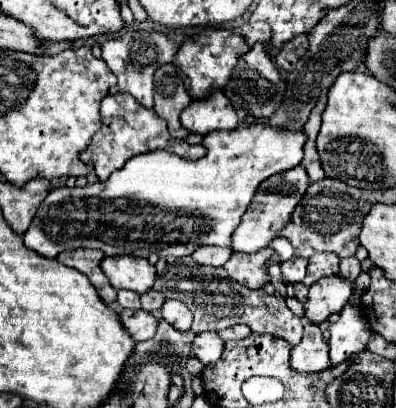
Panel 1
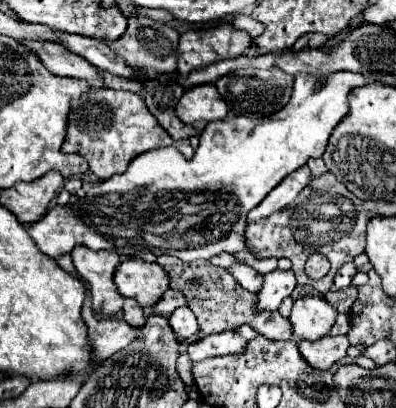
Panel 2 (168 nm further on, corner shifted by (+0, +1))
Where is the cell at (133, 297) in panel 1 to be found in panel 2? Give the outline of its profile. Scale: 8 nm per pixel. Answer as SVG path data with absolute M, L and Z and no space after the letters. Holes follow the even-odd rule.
M126 298L124 300L124 316L122 316L130 326L134 326L134 328L142 328L144 324L146 324L146 314L144 314L144 310L138 306L138 302L136 300L130 300L130 298Z

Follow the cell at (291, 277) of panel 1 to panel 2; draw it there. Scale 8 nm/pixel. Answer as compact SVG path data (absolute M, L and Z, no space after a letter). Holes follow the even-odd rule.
M274 270L266 274L256 296L256 312L278 310L280 302L288 298L294 288L296 288L296 278L292 270Z

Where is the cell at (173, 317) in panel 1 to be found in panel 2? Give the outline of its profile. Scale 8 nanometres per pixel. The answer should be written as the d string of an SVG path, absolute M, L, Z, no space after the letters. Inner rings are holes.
M178 308L178 312L174 312L168 318L168 322L180 342L190 340L198 332L198 322L196 322L196 316L192 314L190 308Z

